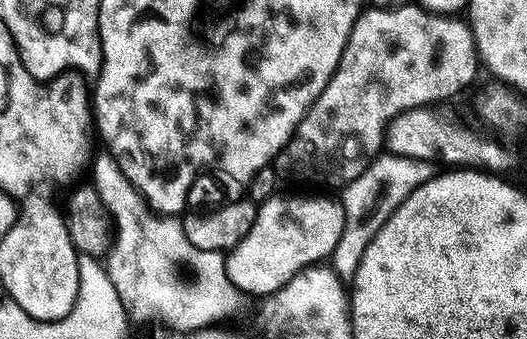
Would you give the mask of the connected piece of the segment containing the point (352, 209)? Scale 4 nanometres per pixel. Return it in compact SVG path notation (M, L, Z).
M380 154L362 174L358 174L358 178L354 178L354 182L344 185L342 238L338 238L338 246L334 246L330 257L330 267L340 281L350 282L356 277L356 271L362 262L362 254L366 254L366 246L370 246L374 234L382 230L382 226L391 218L394 210L398 210L398 206L406 202L411 192L437 175L436 166L430 160Z

